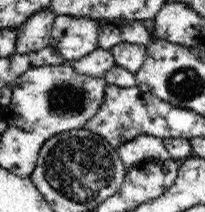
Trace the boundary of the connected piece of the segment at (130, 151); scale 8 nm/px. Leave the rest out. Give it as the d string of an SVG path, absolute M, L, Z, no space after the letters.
M141 134L117 148L127 171L145 161L164 161L170 158L163 138Z

